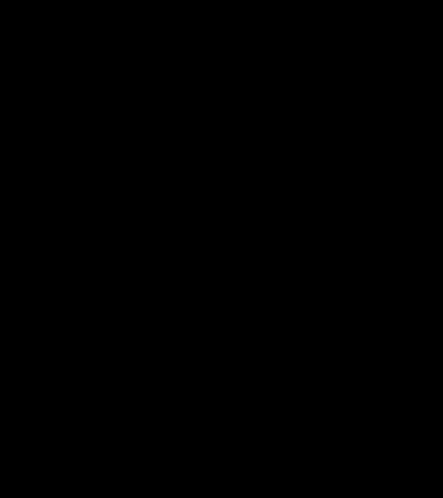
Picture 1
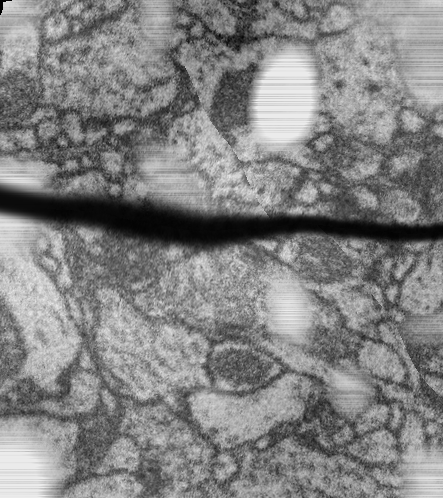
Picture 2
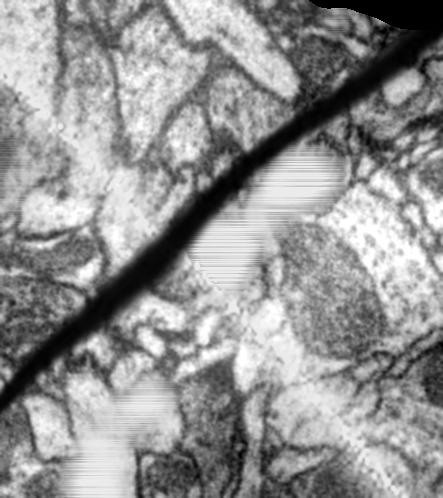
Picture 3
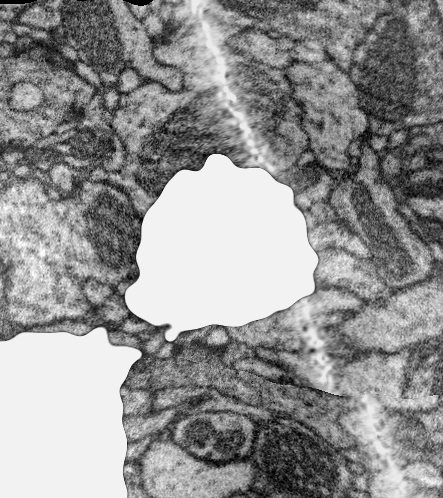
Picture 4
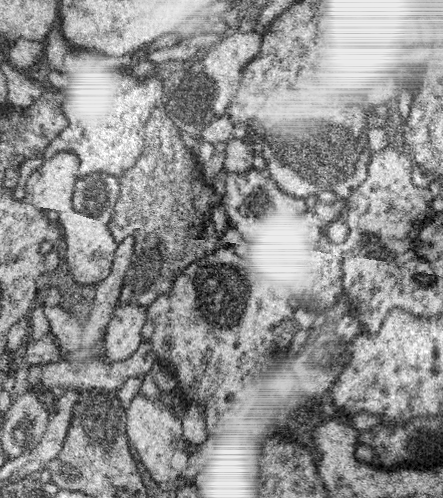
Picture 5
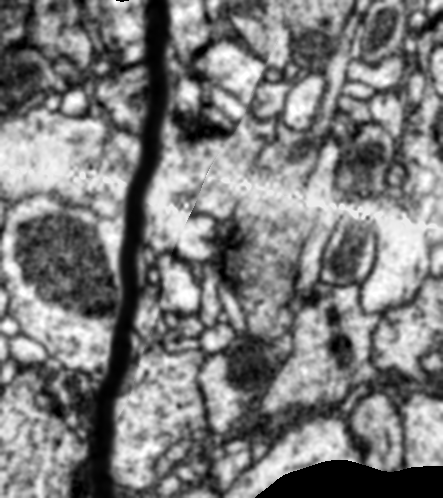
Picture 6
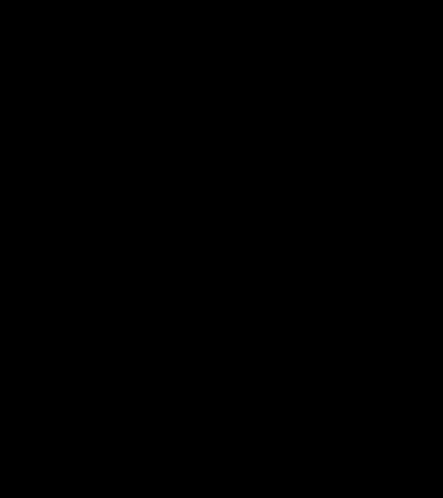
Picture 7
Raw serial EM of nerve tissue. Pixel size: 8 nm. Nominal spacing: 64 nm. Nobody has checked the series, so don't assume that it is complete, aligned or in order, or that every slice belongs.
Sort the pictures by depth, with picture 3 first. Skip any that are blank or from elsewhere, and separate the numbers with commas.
3, 4, 6, 2, 5

